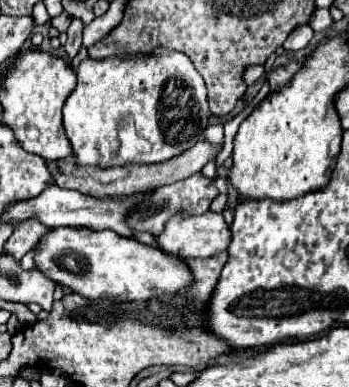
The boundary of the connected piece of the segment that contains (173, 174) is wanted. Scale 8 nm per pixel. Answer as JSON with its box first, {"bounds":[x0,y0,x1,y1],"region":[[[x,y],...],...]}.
{"bounds":[48,140,220,198],"region":[[[202,140],[196,146],[192,146],[190,150],[182,152],[178,158],[170,158],[162,164],[148,164],[148,166],[130,164],[130,166],[122,166],[122,168],[98,168],[98,166],[78,166],[74,162],[74,158],[66,158],[66,160],[48,162],[48,170],[50,170],[54,182],[60,188],[78,190],[80,194],[86,194],[86,196],[92,196],[92,198],[120,198],[120,196],[142,194],[142,192],[154,190],[158,186],[172,184],[172,182],[184,180],[192,174],[198,174],[208,160],[216,158],[218,152],[220,152],[218,146],[212,146],[206,140]]]}

